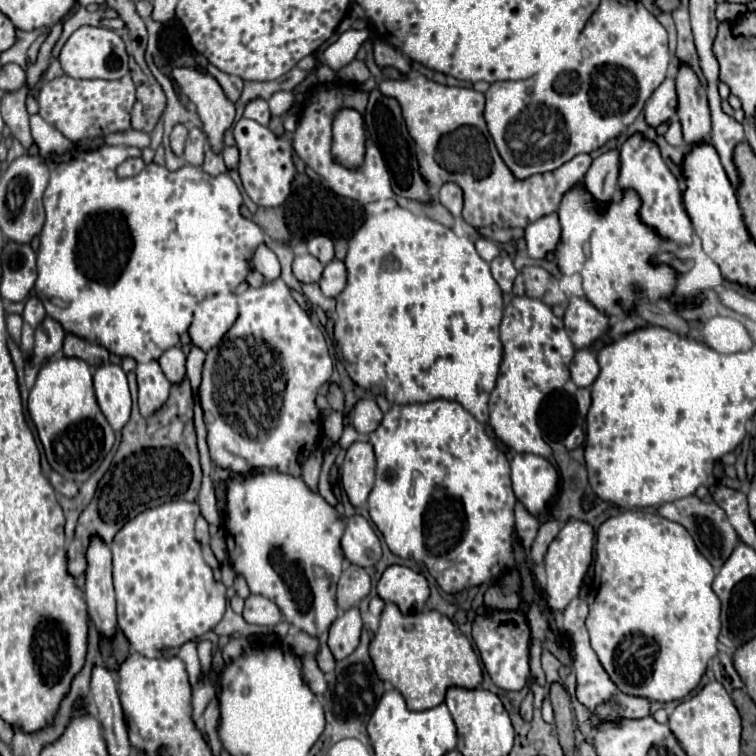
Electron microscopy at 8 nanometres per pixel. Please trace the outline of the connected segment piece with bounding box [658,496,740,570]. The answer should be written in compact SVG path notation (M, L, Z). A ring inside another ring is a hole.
M686 496L680 498L676 502L664 504L658 508L660 516L668 518L674 522L674 518L678 518L678 522L690 532L690 536L694 538L698 550L704 554L704 558L714 566L714 570L720 570L724 566L724 562L728 560L728 556L734 552L734 548L738 546L738 536L734 532L734 528L728 524L728 518L724 516L724 510L720 506L716 506L714 502L702 502L696 496Z

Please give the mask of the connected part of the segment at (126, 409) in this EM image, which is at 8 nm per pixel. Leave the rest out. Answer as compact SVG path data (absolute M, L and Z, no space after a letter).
M116 364L100 366L94 374L94 390L100 410L104 412L112 430L120 432L128 424L132 410L132 396L124 370Z

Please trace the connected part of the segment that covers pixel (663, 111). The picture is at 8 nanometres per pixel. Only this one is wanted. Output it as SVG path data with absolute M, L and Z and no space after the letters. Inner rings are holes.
M666 78L664 84L660 84L660 88L656 88L656 92L650 96L644 108L644 118L648 126L658 128L660 124L666 124L674 114L676 114L674 78Z

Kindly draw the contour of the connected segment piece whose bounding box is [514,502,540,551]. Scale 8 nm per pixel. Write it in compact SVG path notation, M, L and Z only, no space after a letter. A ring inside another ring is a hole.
M518 502L514 510L515 515L515 533L521 540L523 547L526 551L530 550L536 534L538 534L538 528L540 528L540 522L526 512L526 508Z

